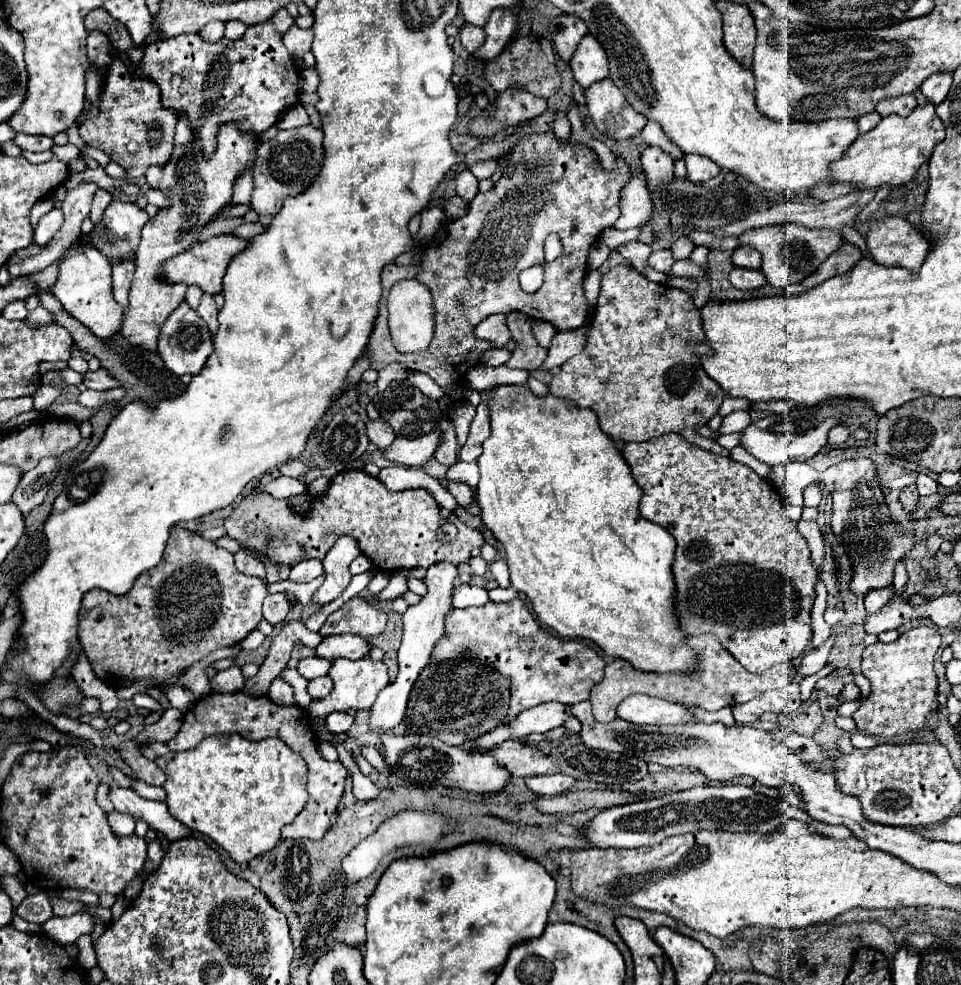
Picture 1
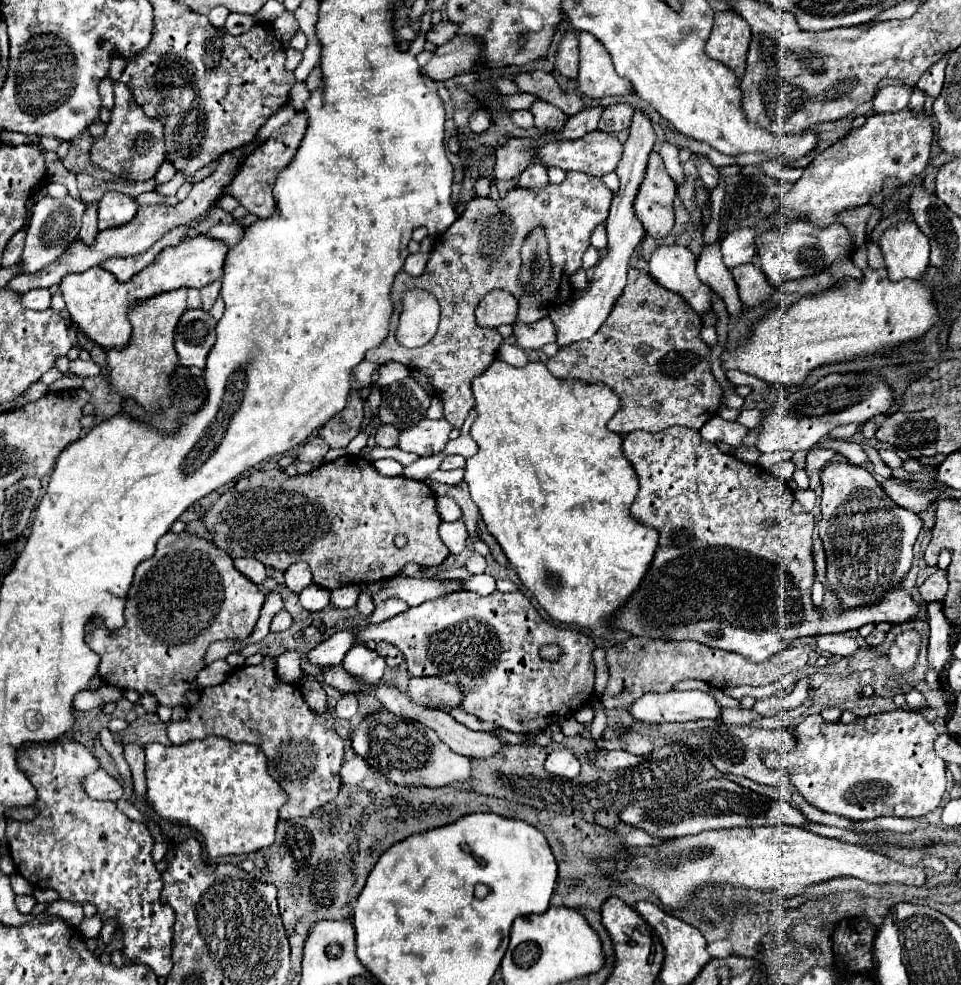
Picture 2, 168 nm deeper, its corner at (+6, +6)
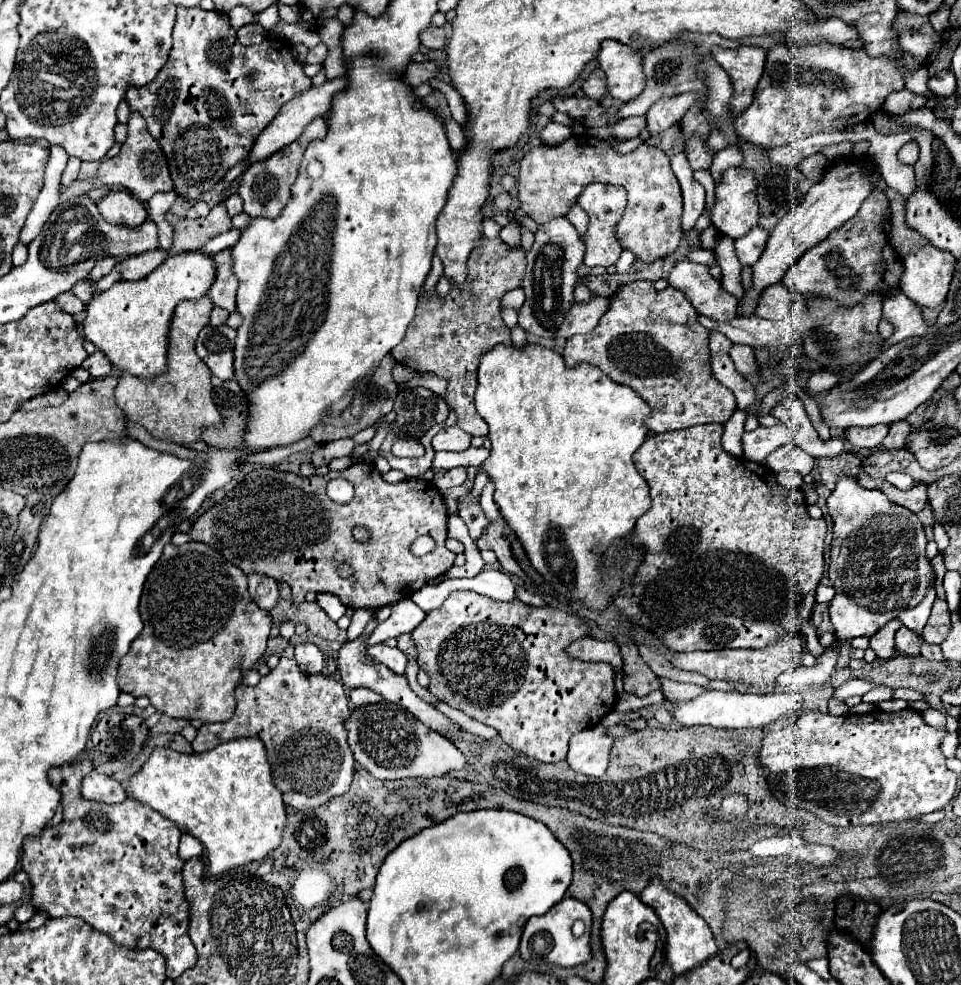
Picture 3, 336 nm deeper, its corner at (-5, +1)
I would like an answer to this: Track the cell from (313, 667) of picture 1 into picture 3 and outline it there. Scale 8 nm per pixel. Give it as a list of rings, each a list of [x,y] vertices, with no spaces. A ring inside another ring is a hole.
[[[405,597],[393,605],[391,617],[387,621],[379,623],[375,627],[375,631],[365,639],[365,647],[383,643],[383,641],[387,641],[391,637],[399,637],[403,633],[411,633],[423,619],[425,619],[425,611],[419,609],[415,603],[411,603],[409,597]]]

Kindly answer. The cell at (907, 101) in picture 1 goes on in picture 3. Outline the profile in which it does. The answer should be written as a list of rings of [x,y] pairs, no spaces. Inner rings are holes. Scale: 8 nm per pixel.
[[[904,88],[900,91],[891,93],[883,104],[883,110],[893,115],[903,115],[907,111],[915,111],[925,107],[927,99],[921,95],[914,94],[908,89]]]

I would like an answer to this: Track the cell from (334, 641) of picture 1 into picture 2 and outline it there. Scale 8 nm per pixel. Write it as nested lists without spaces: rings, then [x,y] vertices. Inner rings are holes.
[[[496,590],[490,596],[480,596],[476,592],[452,592],[416,608],[408,608],[404,614],[398,614],[388,622],[366,626],[360,632],[360,644],[366,644],[368,640],[386,640],[394,644],[404,654],[410,676],[444,678],[448,684],[460,688],[460,708],[464,708],[464,712],[516,734],[538,736],[550,724],[572,716],[582,706],[588,706],[590,696],[594,696],[592,652],[596,646],[592,638],[580,630],[544,620],[522,592],[504,594]],[[550,642],[560,642],[562,648],[562,656],[556,662],[546,662],[538,654],[540,648]]]

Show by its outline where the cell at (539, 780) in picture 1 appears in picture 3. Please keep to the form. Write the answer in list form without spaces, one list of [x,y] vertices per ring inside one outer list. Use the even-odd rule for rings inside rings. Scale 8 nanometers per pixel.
[[[601,725],[583,729],[569,741],[567,763],[577,773],[587,777],[601,777],[607,769],[611,745],[613,737],[607,737]]]

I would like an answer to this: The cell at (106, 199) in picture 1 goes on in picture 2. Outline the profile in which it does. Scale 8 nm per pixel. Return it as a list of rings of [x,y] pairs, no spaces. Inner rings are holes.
[[[88,204],[88,210],[84,214],[84,222],[82,222],[82,230],[80,230],[80,238],[88,244],[94,242],[98,228],[96,228],[96,204]]]

